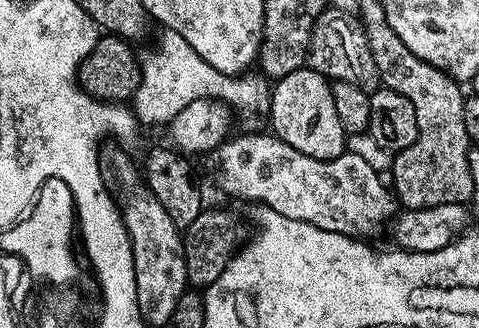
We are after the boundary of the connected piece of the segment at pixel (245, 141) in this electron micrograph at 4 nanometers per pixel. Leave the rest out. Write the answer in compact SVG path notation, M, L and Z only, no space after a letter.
M274 133L266 134L228 138L210 153L211 175L225 194L232 195L235 199L248 199L251 205L273 209L281 213L281 217L305 221L317 229L352 237L368 237L367 235L373 234L387 218L388 222L396 214L397 200L392 188L385 185L384 176L361 157L348 153L341 154L336 159L305 157L305 153L297 153L293 145L285 145L285 141L278 139Z

